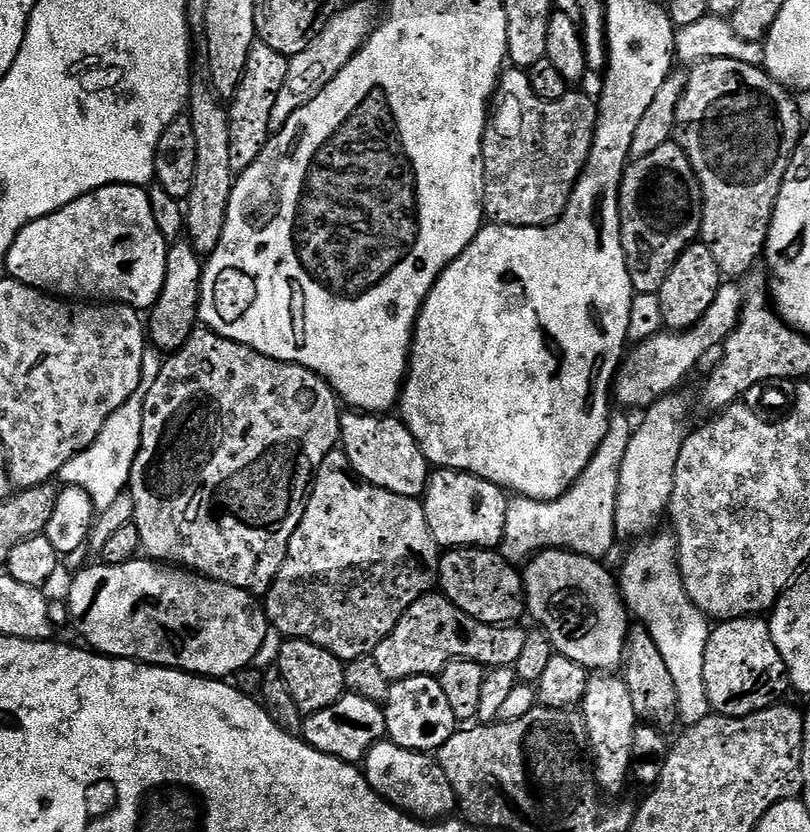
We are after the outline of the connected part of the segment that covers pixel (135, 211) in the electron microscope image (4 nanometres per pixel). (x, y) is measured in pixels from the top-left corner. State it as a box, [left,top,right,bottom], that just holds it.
[6,184,170,310]

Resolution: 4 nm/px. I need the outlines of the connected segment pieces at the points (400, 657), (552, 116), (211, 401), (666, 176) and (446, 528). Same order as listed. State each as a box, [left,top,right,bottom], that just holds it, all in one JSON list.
[[374,594,527,682],[482,67,597,228],[127,326,342,594],[620,142,703,293],[422,468,509,550]]

